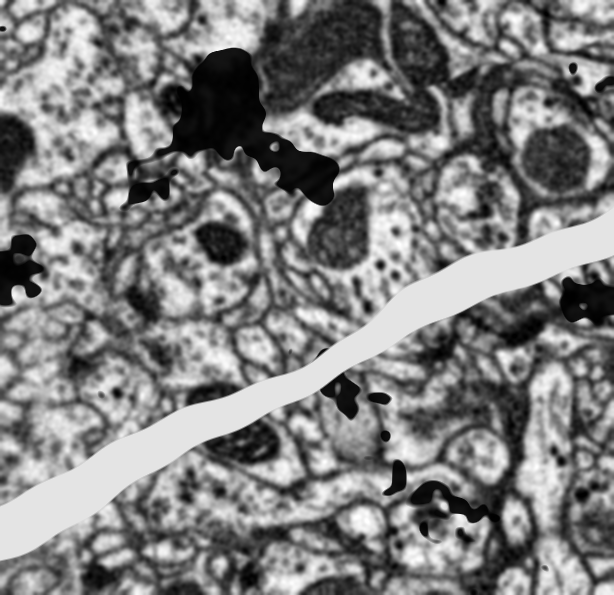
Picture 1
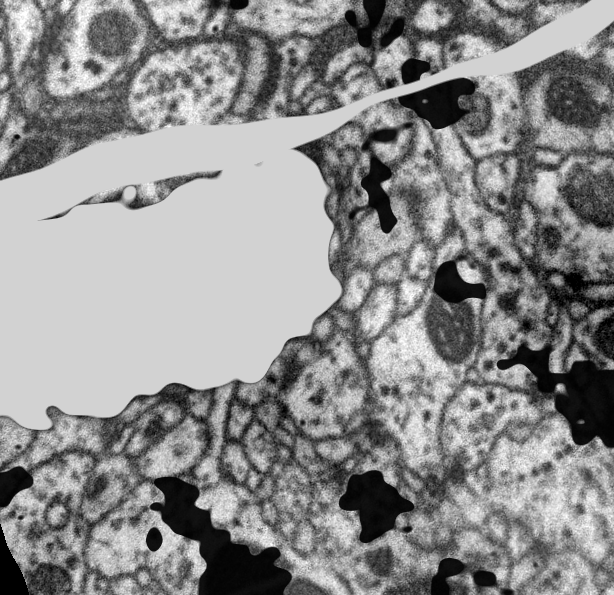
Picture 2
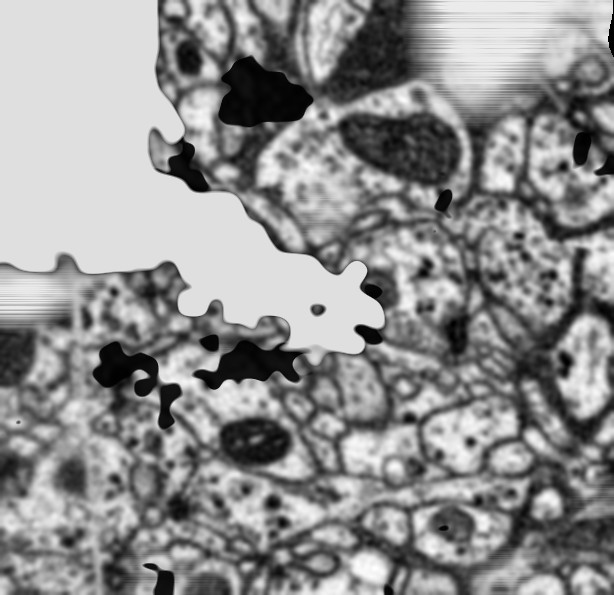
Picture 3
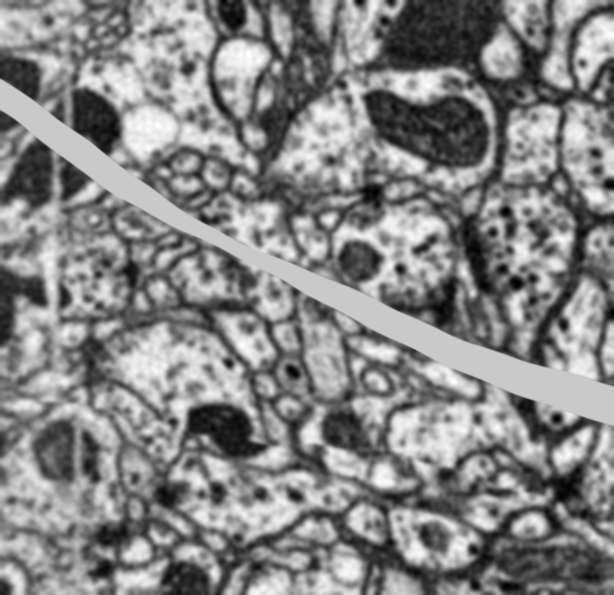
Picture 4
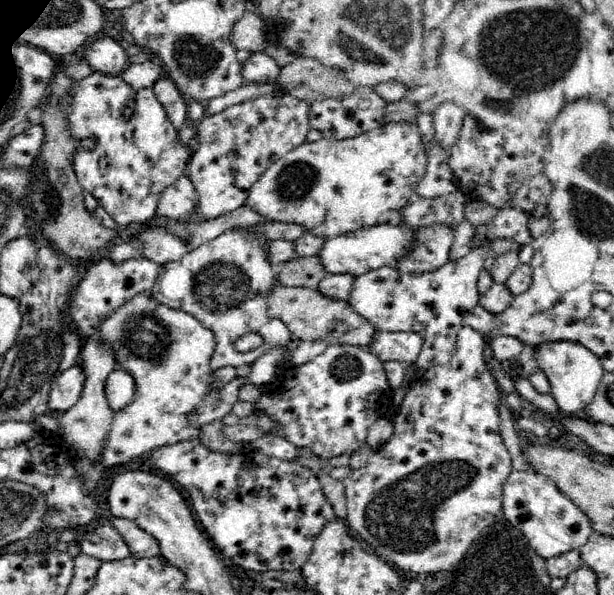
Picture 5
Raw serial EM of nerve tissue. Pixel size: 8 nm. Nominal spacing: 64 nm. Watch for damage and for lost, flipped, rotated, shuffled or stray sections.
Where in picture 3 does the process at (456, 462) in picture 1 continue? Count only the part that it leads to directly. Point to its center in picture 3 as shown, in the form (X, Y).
(513, 458)

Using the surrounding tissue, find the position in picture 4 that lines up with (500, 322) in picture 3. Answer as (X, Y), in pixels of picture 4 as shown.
(490, 303)

